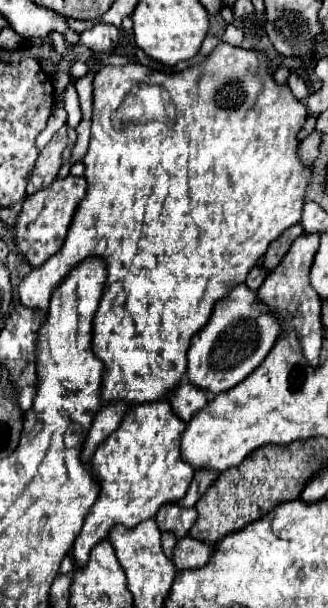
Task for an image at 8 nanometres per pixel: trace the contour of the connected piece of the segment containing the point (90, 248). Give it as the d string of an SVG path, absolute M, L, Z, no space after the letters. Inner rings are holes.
M218 44L204 62L190 66L178 74L166 74L166 72L158 72L152 70L148 66L142 64L126 64L126 66L102 66L94 78L94 114L92 114L92 136L90 136L90 148L84 156L84 166L86 166L86 180L88 180L88 192L86 198L80 202L78 206L78 214L74 214L74 222L70 224L70 234L66 238L66 242L62 244L62 248L48 258L48 262L44 262L38 268L32 268L32 272L22 280L22 288L18 284L18 296L22 296L22 304L30 306L30 308L40 308L46 310L48 302L50 302L50 294L52 290L58 286L58 282L70 272L70 268L74 268L74 264L82 262L88 256L102 256L108 264L108 280L106 280L106 290L104 296L100 300L100 306L96 310L94 316L94 338L92 338L92 350L94 354L104 362L106 372L102 378L102 398L104 402L110 402L110 398L130 398L130 402L140 404L140 402L148 402L148 400L158 400L162 398L162 394L166 394L166 390L170 390L170 386L178 386L182 374L186 372L186 352L190 346L190 338L204 326L204 322L208 322L214 302L224 298L232 286L240 284L246 280L246 274L250 272L252 266L258 264L258 260L264 256L264 252L268 250L268 244L272 240L276 240L286 228L290 228L292 224L300 222L302 218L302 206L304 206L304 196L312 184L312 164L304 164L300 160L298 148L300 148L300 138L298 132L302 130L306 122L306 106L292 94L288 84L278 84L274 80L274 74L270 72L270 58L266 52L262 50L248 50L248 48L238 48L232 44ZM266 66L266 82L260 82L260 68ZM144 82L154 82L158 86L162 86L168 94L170 94L170 102L176 106L176 124L172 130L168 132L154 132L150 128L140 128L140 126L126 126L122 132L114 130L112 126L112 112L120 106L122 98L136 86L144 84ZM226 86L236 86L238 90L242 90L244 100L236 106L236 108L222 108L218 104L220 98L220 90Z

